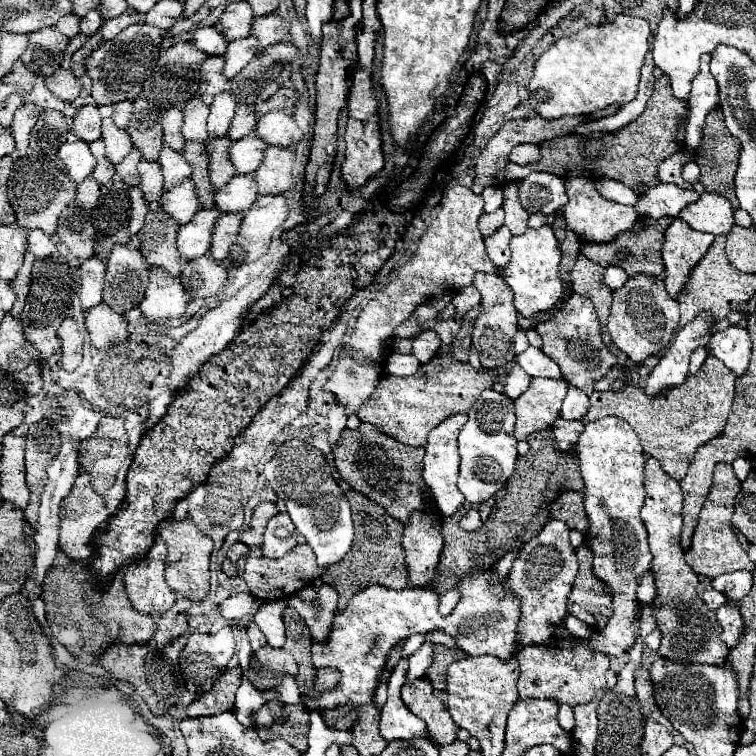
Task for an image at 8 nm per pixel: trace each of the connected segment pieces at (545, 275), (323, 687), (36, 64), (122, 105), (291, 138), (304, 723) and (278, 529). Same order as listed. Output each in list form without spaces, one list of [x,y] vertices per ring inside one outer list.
[[[543,225],[539,229],[527,229],[523,235],[513,236],[510,249],[511,289],[515,293],[515,309],[525,317],[551,309],[563,295],[563,281],[559,277],[561,249],[559,241],[553,235],[551,225]]]
[[[323,667],[315,671],[315,691],[325,693],[325,691],[333,691],[339,685],[339,671],[331,669],[331,667]]]
[[[47,27],[29,35],[29,45],[21,55],[21,61],[35,75],[53,75],[59,69],[67,37],[59,35],[55,27]]]
[[[119,101],[113,105],[113,121],[117,127],[127,129],[129,117],[131,117],[131,101]]]
[[[271,111],[263,115],[255,125],[255,135],[267,145],[277,145],[285,149],[291,149],[303,137],[301,129],[295,125],[291,115],[283,111]]]
[[[289,705],[287,719],[273,729],[259,729],[259,737],[269,741],[273,737],[285,739],[289,745],[299,749],[301,753],[307,751],[307,731],[309,731],[309,711],[303,705]]]
[[[287,513],[275,515],[263,533],[263,555],[265,557],[283,557],[297,545],[297,531]]]

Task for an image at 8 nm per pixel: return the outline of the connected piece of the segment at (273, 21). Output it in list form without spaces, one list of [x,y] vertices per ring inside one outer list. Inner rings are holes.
[[[263,15],[263,17],[257,17],[251,25],[251,35],[259,41],[259,47],[265,49],[265,47],[271,47],[275,43],[281,43],[277,39],[283,39],[283,37],[275,37],[279,33],[275,33],[275,29],[279,29],[279,25],[283,25],[283,21],[287,19],[281,19],[279,15]]]

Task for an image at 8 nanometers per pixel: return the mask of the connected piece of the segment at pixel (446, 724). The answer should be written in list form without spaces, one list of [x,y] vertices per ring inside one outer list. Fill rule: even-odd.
[[[419,677],[417,683],[403,685],[401,697],[407,709],[427,723],[427,729],[431,731],[435,743],[447,745],[455,741],[459,727],[451,719],[443,701],[435,695],[433,685],[429,683],[427,677]],[[419,681],[423,681],[423,685]]]

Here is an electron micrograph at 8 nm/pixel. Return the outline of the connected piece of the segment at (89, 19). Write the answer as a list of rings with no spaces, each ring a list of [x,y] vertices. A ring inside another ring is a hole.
[[[97,9],[89,11],[89,13],[81,19],[81,33],[87,35],[87,37],[95,35],[99,27],[101,27],[101,13],[99,13]]]

